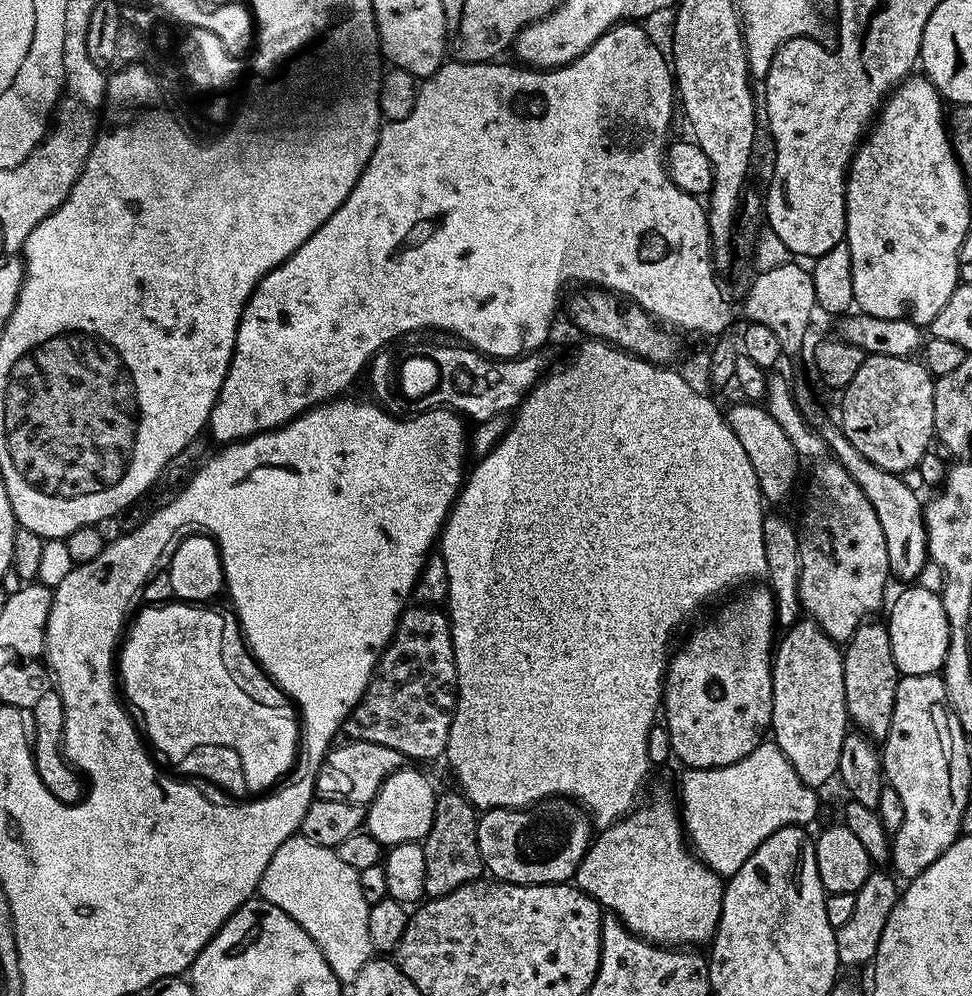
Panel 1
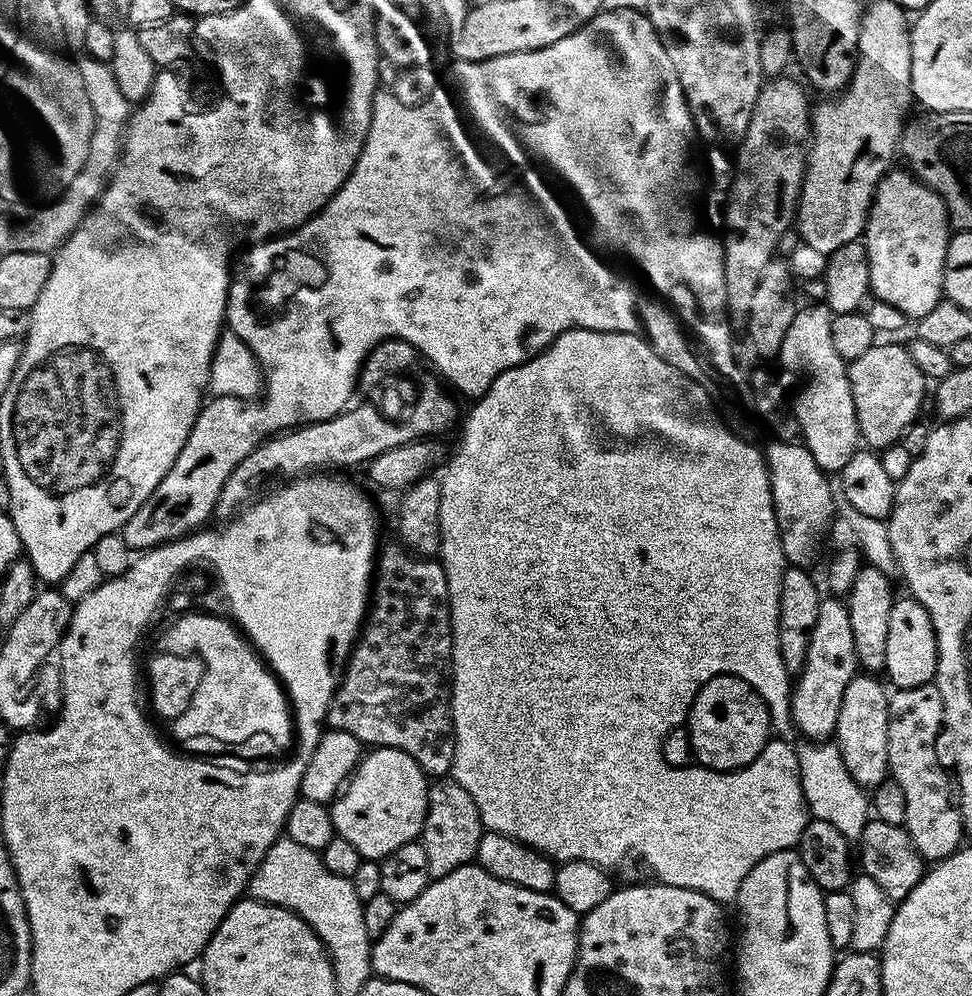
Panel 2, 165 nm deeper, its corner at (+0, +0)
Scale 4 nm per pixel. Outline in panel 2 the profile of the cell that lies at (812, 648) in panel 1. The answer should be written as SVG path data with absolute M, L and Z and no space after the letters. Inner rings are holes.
M832 598L836 600L821 599L818 606L818 622L814 622L814 630L810 634L810 646L806 650L806 662L802 666L802 670L795 677L794 687L791 689L792 694L792 723L795 731L801 732L803 739L808 742L824 742L833 735L833 726L838 722L838 710L842 710L842 694L846 694L846 686L850 686L850 682L858 675L858 665L856 655L854 654L854 630L850 630L850 614L848 613L847 603L840 598Z

